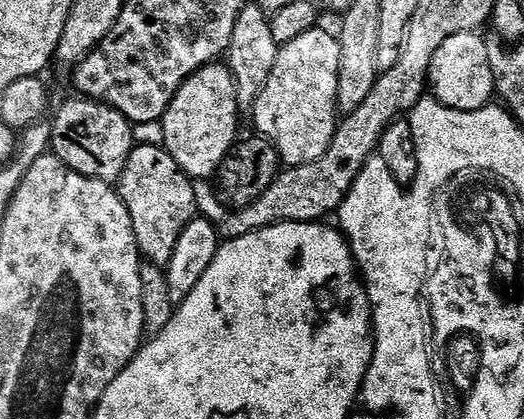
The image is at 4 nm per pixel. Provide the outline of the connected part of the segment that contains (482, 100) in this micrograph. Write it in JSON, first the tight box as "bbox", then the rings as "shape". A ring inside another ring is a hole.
{"bbox":[429,31,496,110],"shape":[[[475,31],[458,32],[446,38],[434,56],[429,72],[430,92],[435,99],[454,110],[478,110],[493,103],[496,79],[490,66],[488,40]],[[493,96],[493,100],[492,100]]]}

